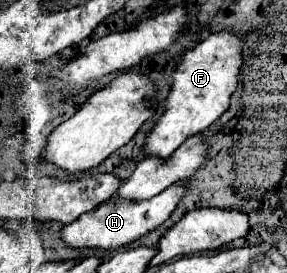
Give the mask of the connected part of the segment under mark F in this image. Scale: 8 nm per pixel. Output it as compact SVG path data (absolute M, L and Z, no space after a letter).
M224 29L212 33L192 51L172 73L172 91L168 95L166 111L156 121L146 137L146 153L170 157L186 137L206 131L230 105L230 97L238 87L238 73L242 69L242 37L236 31Z

